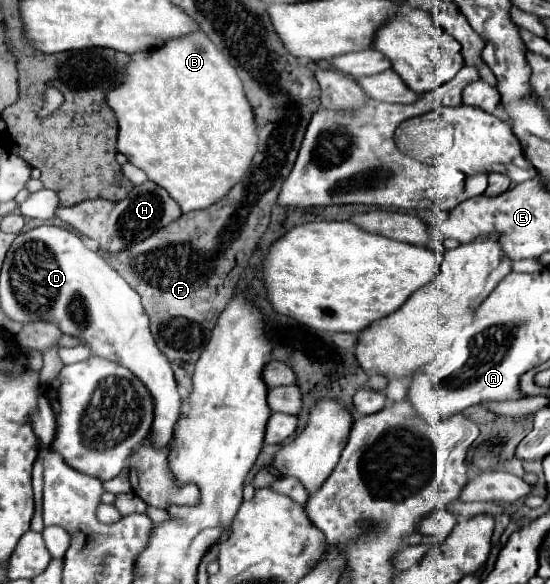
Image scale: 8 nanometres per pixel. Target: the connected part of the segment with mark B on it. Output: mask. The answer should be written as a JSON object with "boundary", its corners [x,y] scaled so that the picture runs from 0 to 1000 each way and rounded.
{"boundary":[[[365,53],[340,57],[329,67],[307,67],[293,80],[260,91],[264,94],[238,94],[231,128],[195,159],[195,180],[209,190],[216,211],[213,259],[224,262],[235,279],[260,289],[278,313],[304,324],[333,365],[373,358],[416,330],[467,259],[464,204],[438,135],[405,91]]]}

